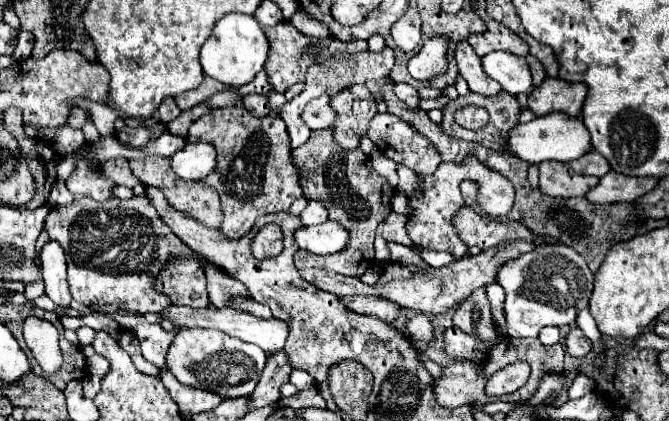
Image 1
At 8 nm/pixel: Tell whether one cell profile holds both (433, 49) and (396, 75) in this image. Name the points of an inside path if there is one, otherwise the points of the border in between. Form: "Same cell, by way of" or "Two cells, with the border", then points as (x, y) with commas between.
Two cells, with the border (417, 51), (417, 54), (408, 62), (408, 72), (409, 75), (412, 77), (412, 80), (420, 81), (422, 84)

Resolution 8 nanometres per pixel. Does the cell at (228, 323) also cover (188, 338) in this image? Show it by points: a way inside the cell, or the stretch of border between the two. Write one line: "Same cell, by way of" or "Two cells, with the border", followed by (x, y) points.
Two cells, with the border (186, 328), (211, 328), (226, 333), (229, 337), (245, 341), (245, 343), (258, 345), (268, 355)

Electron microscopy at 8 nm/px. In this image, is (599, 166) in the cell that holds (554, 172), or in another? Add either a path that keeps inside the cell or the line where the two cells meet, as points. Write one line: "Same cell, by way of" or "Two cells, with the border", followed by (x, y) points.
Two cells, with the border (566, 162), (568, 168), (570, 170), (575, 171), (575, 173), (600, 178)

